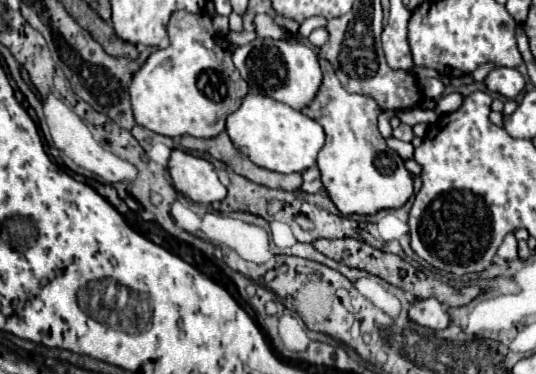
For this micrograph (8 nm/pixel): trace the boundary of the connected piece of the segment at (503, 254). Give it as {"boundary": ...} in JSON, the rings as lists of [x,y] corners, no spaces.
{"boundary":[[[508,234],[506,238],[504,238],[504,242],[500,244],[500,248],[498,248],[498,258],[502,258],[502,260],[516,260],[518,258],[518,254],[516,254],[516,238],[514,238],[514,234]]]}

